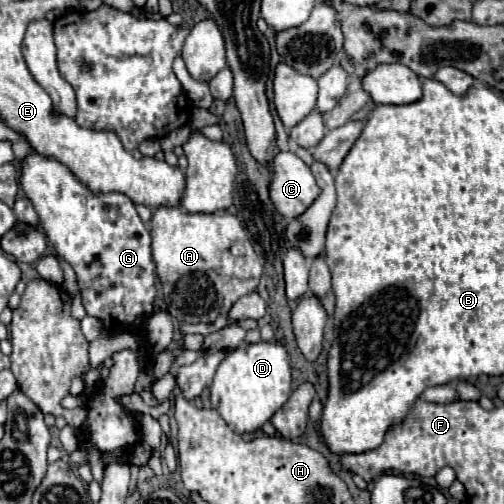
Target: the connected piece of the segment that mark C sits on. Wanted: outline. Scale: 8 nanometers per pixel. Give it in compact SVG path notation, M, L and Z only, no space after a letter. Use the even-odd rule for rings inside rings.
M279 151L273 159L269 193L277 211L287 219L295 219L319 197L319 185L311 169L295 153Z

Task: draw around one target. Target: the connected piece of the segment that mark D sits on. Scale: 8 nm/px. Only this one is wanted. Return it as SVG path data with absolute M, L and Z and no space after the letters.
M259 341L233 349L219 365L211 385L211 403L235 433L259 429L265 421L273 417L277 409L283 407L289 395L289 353L285 345L279 341Z

